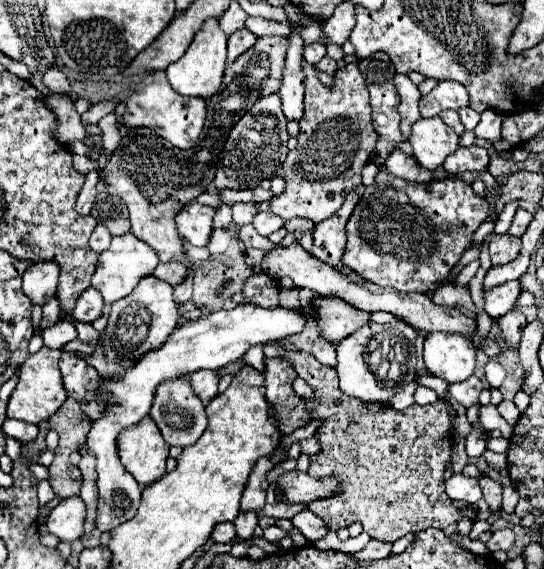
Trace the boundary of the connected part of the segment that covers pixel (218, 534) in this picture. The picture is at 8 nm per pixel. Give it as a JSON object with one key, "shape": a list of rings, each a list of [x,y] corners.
{"shape":[[[223,522],[223,524],[217,524],[215,526],[215,530],[213,530],[213,542],[223,542],[223,544],[227,544],[227,542],[231,542],[233,538],[235,538],[235,526],[233,526],[233,522]]]}

